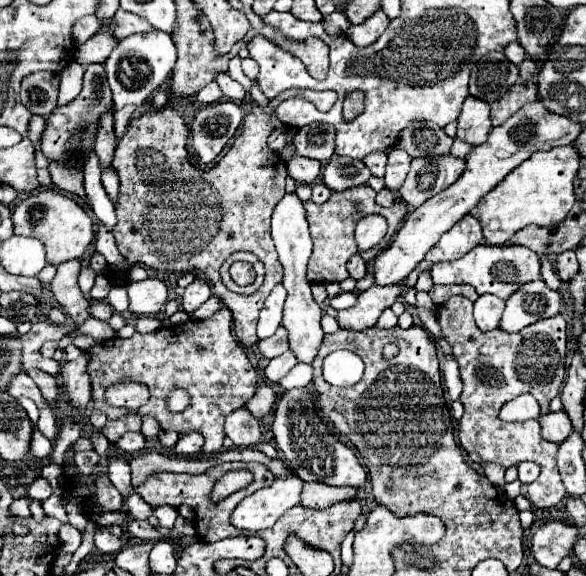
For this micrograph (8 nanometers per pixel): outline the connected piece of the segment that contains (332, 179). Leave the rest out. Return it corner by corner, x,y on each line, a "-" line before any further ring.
334,154
326,168
322,170
322,182
330,190
346,190
354,186
362,186
370,178
370,170
366,168
364,162
348,158
348,156
338,156

